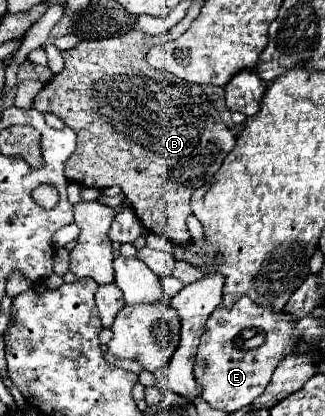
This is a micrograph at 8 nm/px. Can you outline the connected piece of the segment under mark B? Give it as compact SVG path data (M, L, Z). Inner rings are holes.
M130 30L116 38L78 42L72 50L62 52L66 66L38 92L36 110L56 114L78 136L76 152L66 162L68 180L92 188L120 186L148 232L166 236L174 246L186 246L190 242L186 218L192 214L192 192L188 190L200 188L212 178L212 172L220 168L236 138L198 84L188 84L146 62L148 50L164 40L166 36L148 36L140 30Z

